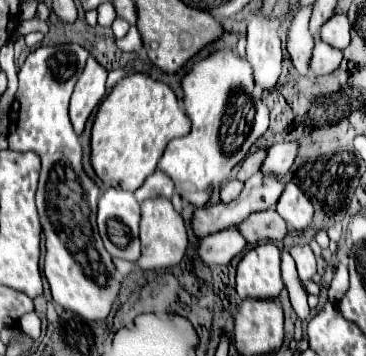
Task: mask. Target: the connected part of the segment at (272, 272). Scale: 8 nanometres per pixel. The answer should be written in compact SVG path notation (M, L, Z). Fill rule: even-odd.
M261 243L245 253L237 265L237 293L241 299L277 299L283 289L279 269L279 249L275 243Z

